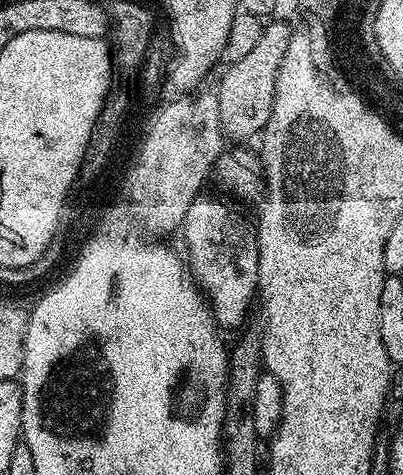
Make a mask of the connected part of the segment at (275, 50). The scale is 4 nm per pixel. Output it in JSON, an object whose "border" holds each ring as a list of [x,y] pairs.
{"border":[[[272,27],[268,33],[262,33],[254,44],[251,53],[246,53],[242,61],[227,64],[220,79],[220,88],[214,91],[220,114],[220,129],[229,140],[244,141],[259,136],[272,108],[272,95],[276,85],[276,74],[284,56],[284,43],[287,43],[287,32],[282,27]]]}

